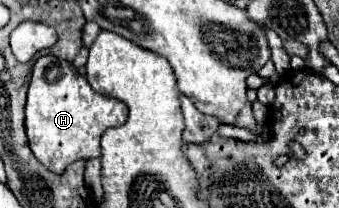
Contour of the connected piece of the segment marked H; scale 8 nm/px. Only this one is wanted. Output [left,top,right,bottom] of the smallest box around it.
[25,55,127,173]

